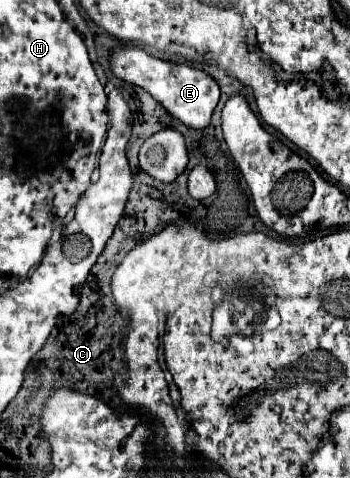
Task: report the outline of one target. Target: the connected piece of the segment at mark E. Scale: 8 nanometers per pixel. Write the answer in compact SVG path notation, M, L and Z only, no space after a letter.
M116 47L110 53L108 61L110 61L112 73L118 79L146 89L156 101L164 105L164 109L172 117L180 119L184 125L192 129L204 129L210 123L212 111L220 99L220 87L206 71L194 69L184 63L172 63L172 61L152 57L144 49L138 49L138 47Z

